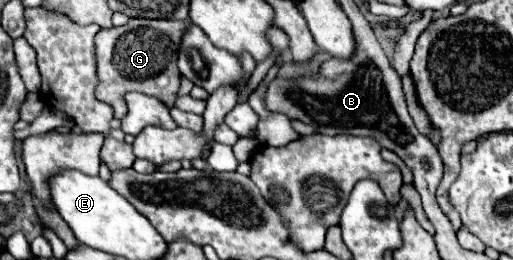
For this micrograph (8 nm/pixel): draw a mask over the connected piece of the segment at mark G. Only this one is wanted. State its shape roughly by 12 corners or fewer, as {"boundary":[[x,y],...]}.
{"boundary":[[130,18],[96,34],[96,96],[142,92],[174,106],[190,22]]}

